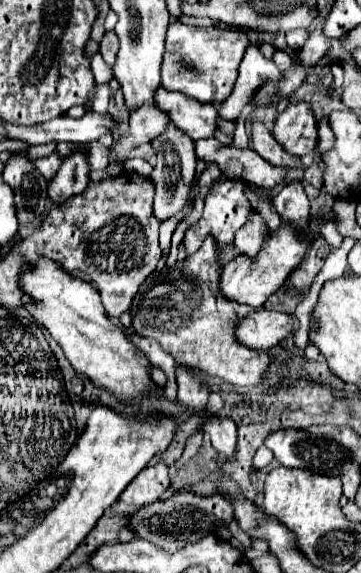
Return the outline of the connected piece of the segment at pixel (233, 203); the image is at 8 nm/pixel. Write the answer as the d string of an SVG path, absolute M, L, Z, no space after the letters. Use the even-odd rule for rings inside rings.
M222 179L222 181L214 183L214 185L210 187L210 191L208 191L206 201L204 201L204 213L202 213L200 221L194 223L194 225L186 231L186 235L184 235L186 255L192 255L192 253L202 245L202 241L204 241L208 235L214 235L214 237L216 237L216 245L218 245L220 261L222 261L222 263L228 263L230 259L234 259L234 233L246 223L250 211L252 211L252 205L246 201L242 181L228 181L228 179Z

